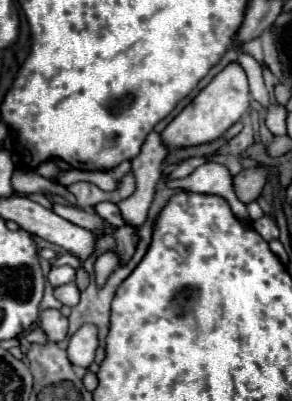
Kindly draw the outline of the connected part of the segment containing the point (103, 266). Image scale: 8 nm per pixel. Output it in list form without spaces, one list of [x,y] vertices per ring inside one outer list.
[[[108,250],[108,252],[102,252],[96,262],[94,262],[94,276],[96,276],[96,286],[102,288],[108,280],[108,276],[120,268],[120,258],[116,258],[116,252],[114,250]]]

